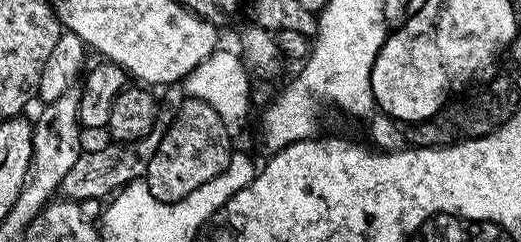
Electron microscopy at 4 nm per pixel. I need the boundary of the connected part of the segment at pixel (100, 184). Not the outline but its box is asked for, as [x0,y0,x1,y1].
[60,82,184,203]

